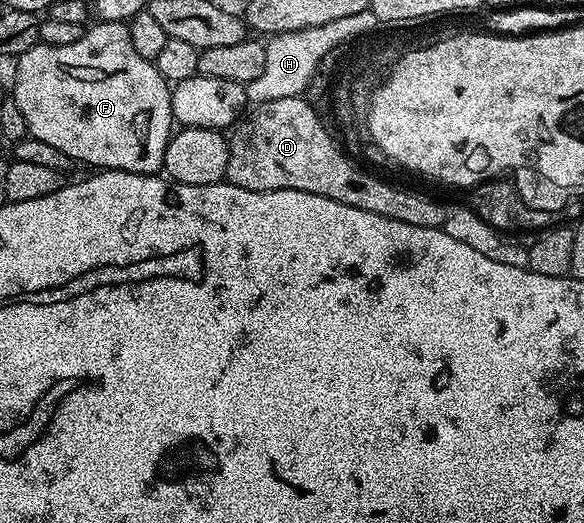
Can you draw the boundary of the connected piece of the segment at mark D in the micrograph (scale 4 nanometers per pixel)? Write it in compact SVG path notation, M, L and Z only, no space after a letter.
M303 95L255 105L234 126L235 134L230 134L226 180L237 187L262 193L274 189L309 191L361 211L373 211L373 215L385 215L385 219L413 223L413 227L438 229L442 226L445 209L433 198L414 193L411 189L402 189L399 185L390 185L366 173L361 166L354 165L346 157L348 154L341 148L340 142L331 138L330 131L323 126L315 109L318 108Z

